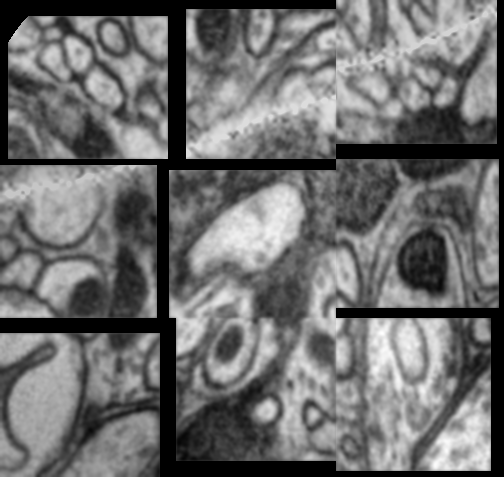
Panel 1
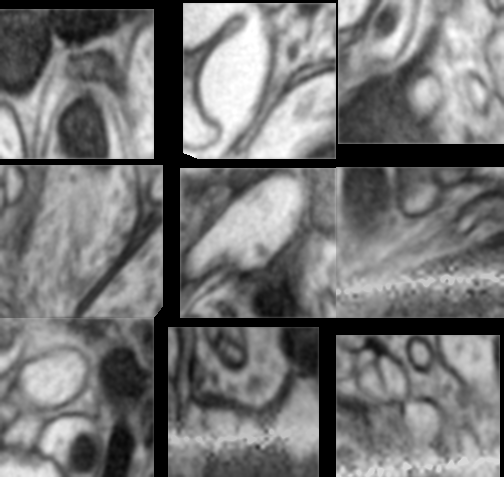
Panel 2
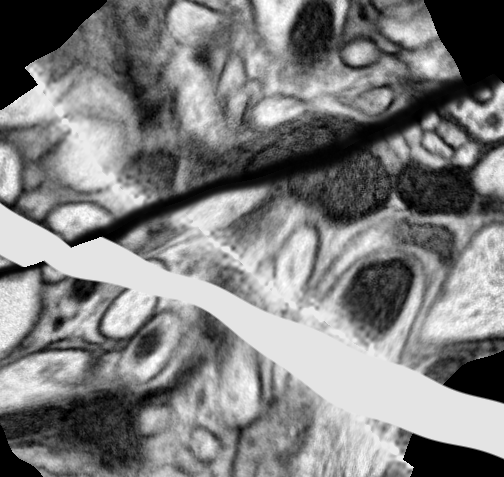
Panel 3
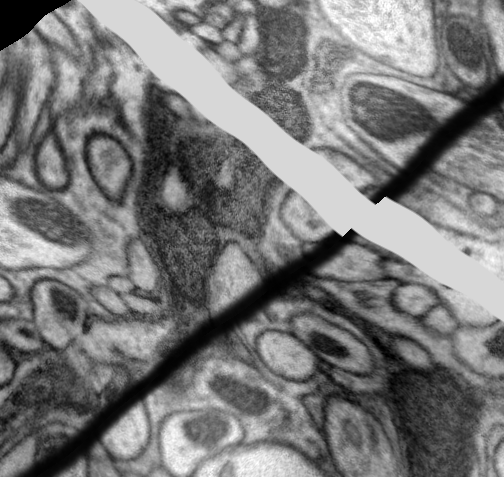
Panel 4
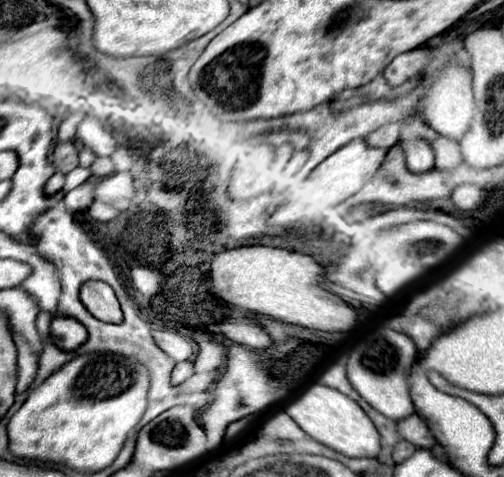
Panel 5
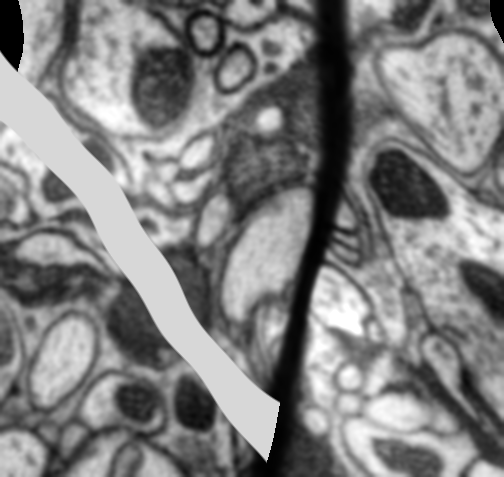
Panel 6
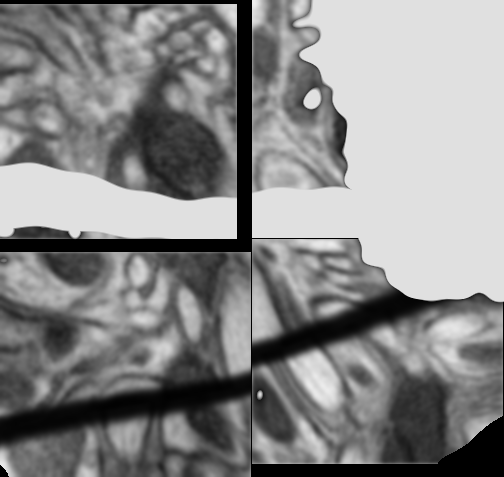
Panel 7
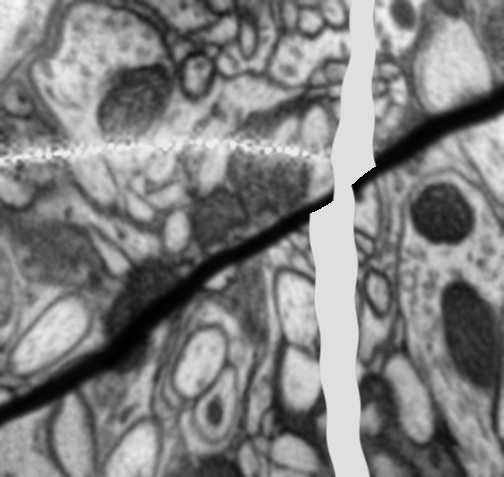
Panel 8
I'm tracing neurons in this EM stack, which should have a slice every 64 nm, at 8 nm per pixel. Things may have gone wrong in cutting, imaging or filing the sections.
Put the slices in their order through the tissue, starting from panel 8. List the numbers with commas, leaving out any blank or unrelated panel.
8, 7, 6, 5, 4, 3, 2, 1

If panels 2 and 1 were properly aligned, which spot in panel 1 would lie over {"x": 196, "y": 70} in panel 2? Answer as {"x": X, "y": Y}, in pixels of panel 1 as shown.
{"x": 5, "y": 390}

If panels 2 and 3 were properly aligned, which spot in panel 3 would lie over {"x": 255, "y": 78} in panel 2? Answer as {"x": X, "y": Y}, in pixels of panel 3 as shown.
{"x": 18, "y": 330}

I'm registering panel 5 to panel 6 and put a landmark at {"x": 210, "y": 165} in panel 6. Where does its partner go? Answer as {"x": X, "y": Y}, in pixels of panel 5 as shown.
{"x": 186, "y": 337}

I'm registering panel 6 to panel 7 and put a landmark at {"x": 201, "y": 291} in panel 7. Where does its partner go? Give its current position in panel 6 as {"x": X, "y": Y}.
{"x": 239, "y": 204}

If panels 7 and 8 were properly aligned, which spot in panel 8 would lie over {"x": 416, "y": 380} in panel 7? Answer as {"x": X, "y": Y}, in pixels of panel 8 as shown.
{"x": 240, "y": 464}

